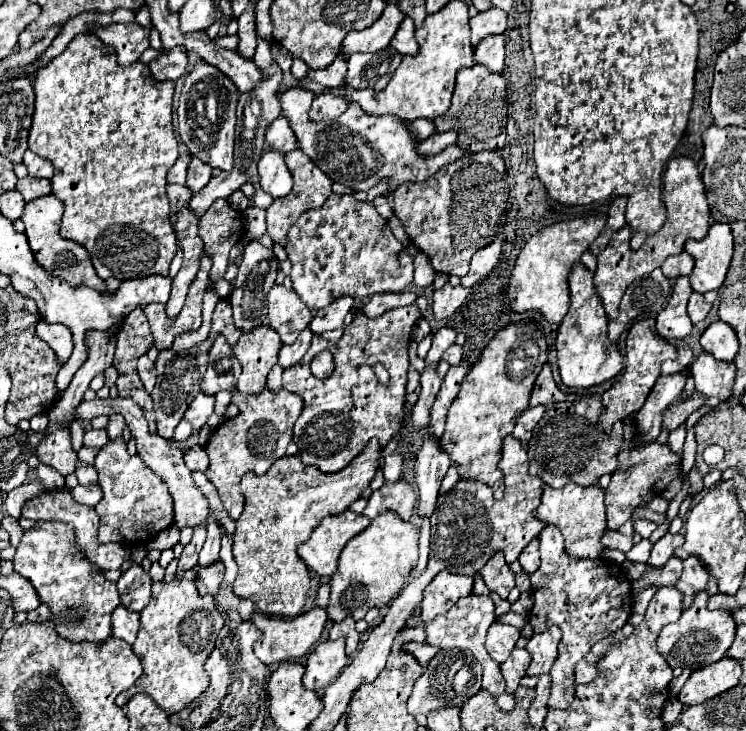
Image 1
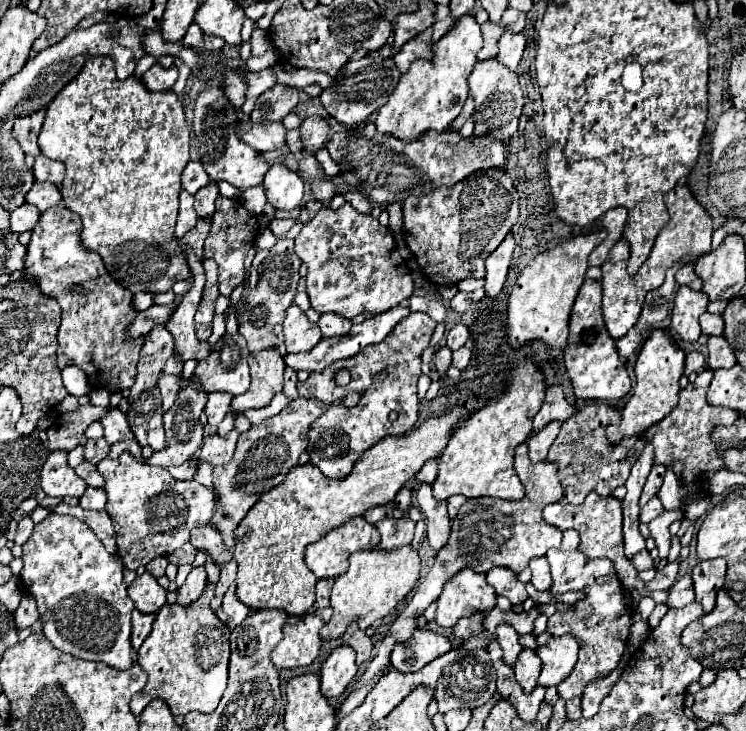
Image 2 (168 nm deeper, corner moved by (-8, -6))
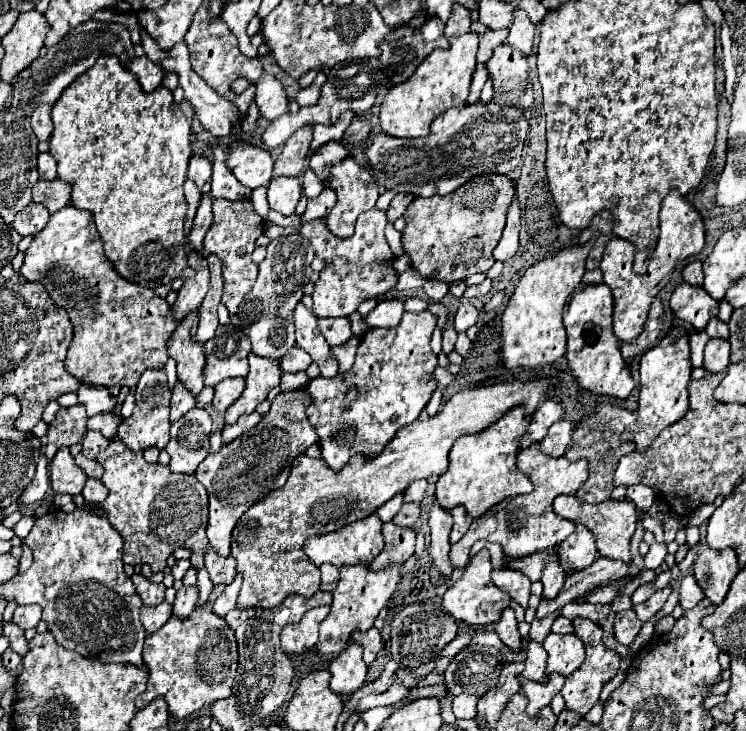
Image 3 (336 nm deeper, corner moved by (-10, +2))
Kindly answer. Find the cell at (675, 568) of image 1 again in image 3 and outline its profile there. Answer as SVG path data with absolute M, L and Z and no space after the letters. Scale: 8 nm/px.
M686 574L686 576L680 580L680 606L682 606L684 610L692 610L702 598L704 598L704 592L702 592L702 588L696 584L694 576L692 576L692 574Z

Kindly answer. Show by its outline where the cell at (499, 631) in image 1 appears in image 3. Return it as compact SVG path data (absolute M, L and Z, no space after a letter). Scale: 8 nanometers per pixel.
M512 608L504 610L504 614L502 614L500 622L496 624L494 632L498 634L498 638L500 638L510 650L520 652L520 648L522 648L522 638L520 638L518 622L516 622L516 618L514 618L514 610L512 610Z

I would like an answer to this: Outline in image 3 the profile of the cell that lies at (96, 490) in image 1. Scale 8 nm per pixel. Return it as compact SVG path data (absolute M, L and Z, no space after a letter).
M86 480L84 484L84 490L82 490L82 496L86 498L86 502L94 502L94 504L102 504L108 496L108 490L106 486L100 482L100 480Z

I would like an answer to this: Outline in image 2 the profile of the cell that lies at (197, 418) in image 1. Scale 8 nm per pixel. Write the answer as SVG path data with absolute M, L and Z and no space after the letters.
M208 394L208 402L206 402L206 416L208 416L208 424L210 426L218 426L224 416L230 412L230 394Z

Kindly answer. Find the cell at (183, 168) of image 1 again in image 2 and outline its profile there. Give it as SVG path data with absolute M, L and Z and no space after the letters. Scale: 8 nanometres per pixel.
M188 162L188 166L182 172L182 188L190 194L196 194L202 186L206 186L208 180L210 176L206 174L200 162Z

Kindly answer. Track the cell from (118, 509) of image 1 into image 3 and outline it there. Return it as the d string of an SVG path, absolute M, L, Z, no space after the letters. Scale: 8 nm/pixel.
M112 440L96 460L104 468L100 480L110 490L100 508L124 538L124 564L148 564L156 574L166 568L168 556L178 548L206 554L210 546L206 538L208 494L194 476L170 472L162 464L148 464L142 454L132 454L120 440Z

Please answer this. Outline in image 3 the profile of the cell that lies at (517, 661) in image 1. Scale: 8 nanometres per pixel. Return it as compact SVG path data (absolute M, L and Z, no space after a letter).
M530 640L528 644L528 658L526 658L526 670L524 670L524 676L532 682L548 682L548 676L546 676L546 650L542 648L540 642L534 642Z

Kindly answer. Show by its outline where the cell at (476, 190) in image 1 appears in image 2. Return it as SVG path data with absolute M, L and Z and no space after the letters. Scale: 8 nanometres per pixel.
M488 168L470 174L454 186L440 186L438 190L432 190L426 196L408 196L402 202L402 210L404 240L408 248L414 252L422 268L422 274L436 286L452 286L464 278L485 277L486 256L490 254L490 250L494 250L494 246L498 246L498 242L502 242L502 238L512 230L512 226L518 220L518 192L506 170Z

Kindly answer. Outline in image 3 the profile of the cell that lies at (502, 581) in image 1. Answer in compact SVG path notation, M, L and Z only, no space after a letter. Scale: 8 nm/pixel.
M502 568L502 570L494 570L492 572L492 582L504 590L514 602L518 602L522 608L528 608L528 598L530 598L530 580L518 572L518 570L510 570L510 568Z

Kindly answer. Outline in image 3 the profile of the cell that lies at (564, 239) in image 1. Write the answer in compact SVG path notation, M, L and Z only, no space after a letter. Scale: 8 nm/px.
M594 242L566 248L554 258L546 258L526 270L502 314L502 362L506 368L538 368L554 364L566 354L562 312L586 272L584 262L592 246Z

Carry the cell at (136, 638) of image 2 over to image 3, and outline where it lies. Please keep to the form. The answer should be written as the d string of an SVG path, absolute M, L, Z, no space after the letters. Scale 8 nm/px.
M166 600L162 604L158 604L158 606L152 606L152 608L142 606L142 610L140 610L140 618L144 622L146 634L152 634L158 628L162 628L168 622L170 616L172 616L172 604L168 604Z

